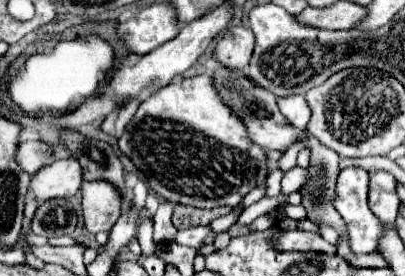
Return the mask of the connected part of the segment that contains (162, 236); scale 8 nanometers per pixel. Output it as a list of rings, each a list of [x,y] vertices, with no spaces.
[[[164,201],[164,203],[160,203],[160,207],[158,207],[156,215],[154,215],[154,241],[156,243],[172,241],[174,235],[176,235],[176,227],[170,221],[172,209],[174,209],[174,203]]]

